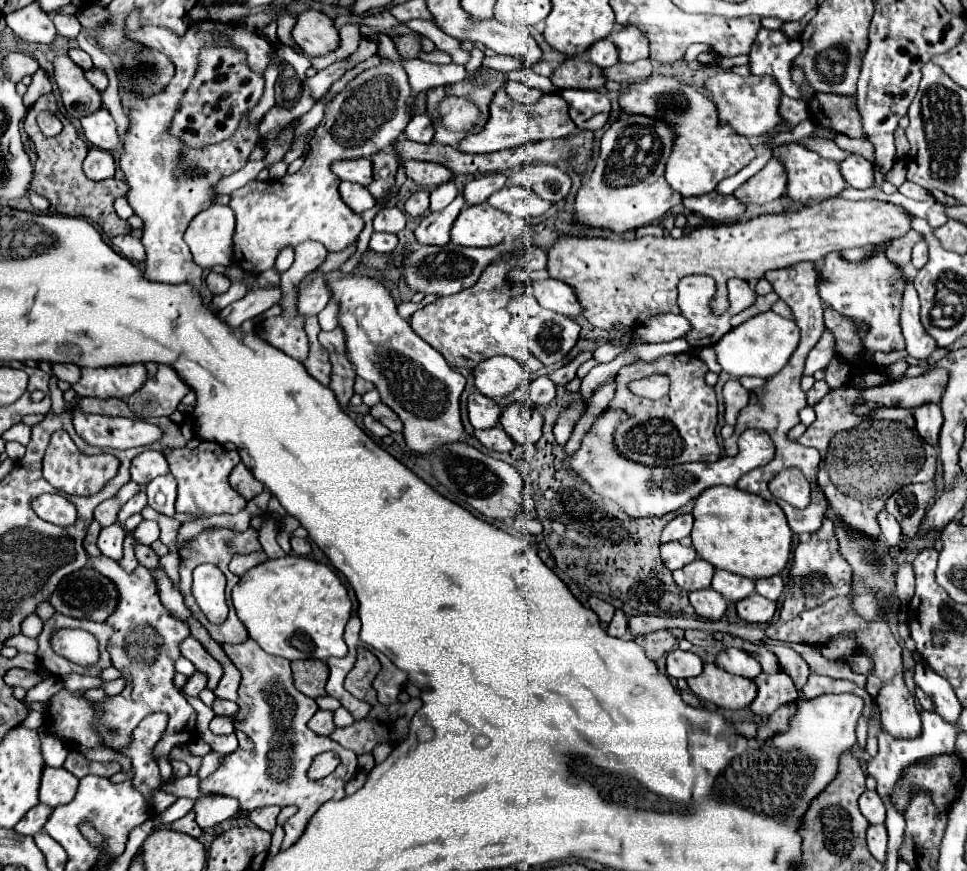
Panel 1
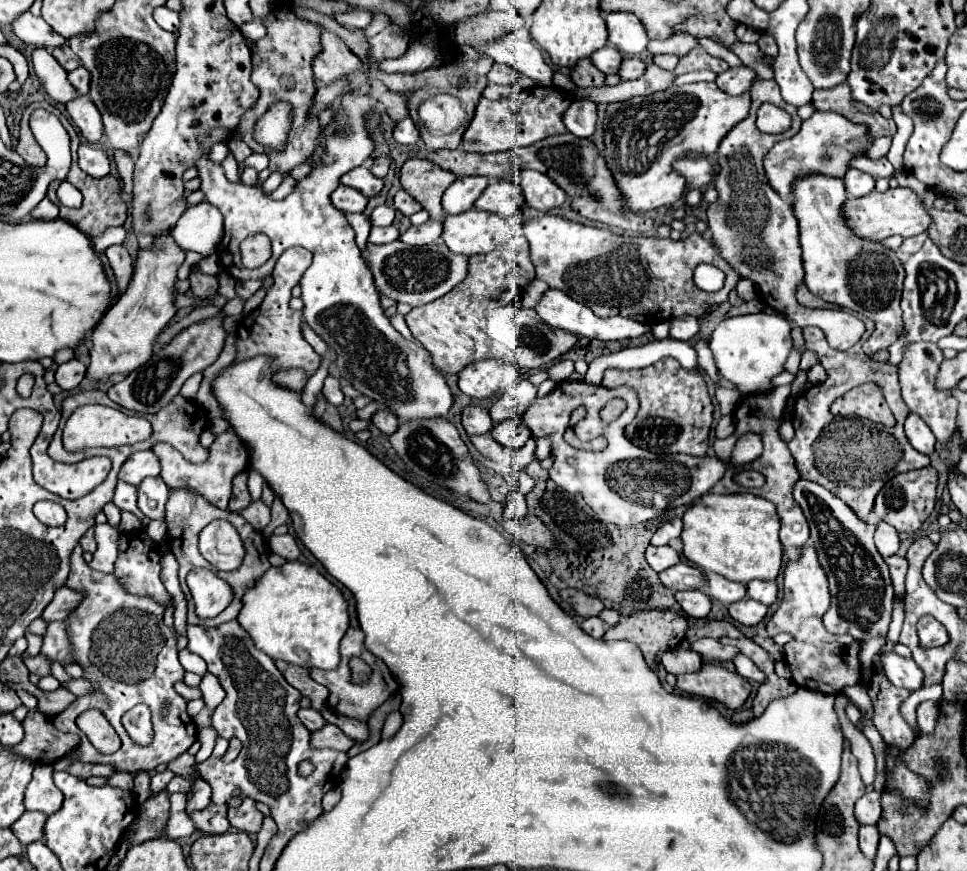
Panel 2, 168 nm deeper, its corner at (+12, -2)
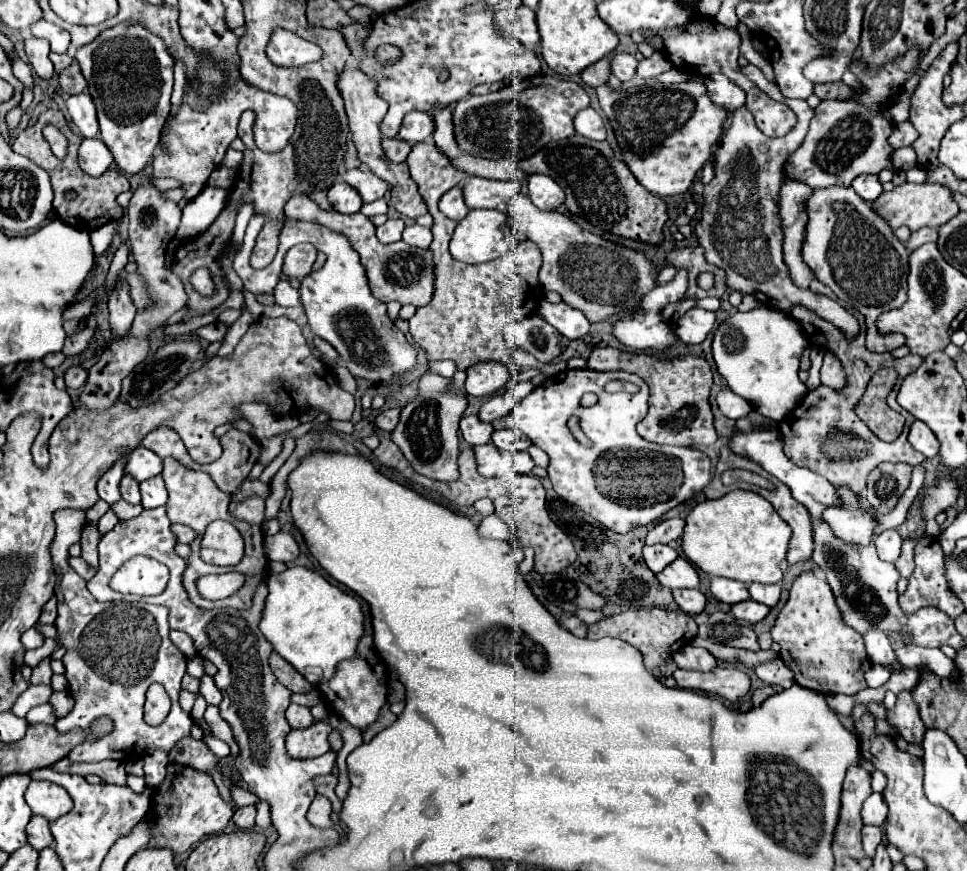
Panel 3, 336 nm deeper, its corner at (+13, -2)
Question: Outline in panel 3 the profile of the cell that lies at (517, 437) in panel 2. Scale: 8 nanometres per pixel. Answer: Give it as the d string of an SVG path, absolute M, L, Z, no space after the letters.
M499 429L493 433L493 443L499 451L525 451L531 441L521 431L513 429Z

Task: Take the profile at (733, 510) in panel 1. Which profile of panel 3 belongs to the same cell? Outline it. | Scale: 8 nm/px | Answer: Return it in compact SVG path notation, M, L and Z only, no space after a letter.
M731 491L691 509L685 519L681 547L685 557L705 573L743 583L779 583L789 537L789 525L781 521L767 499L753 491Z

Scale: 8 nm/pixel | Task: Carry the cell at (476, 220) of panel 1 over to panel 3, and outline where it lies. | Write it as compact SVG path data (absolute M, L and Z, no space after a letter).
M479 209L479 211L469 211L467 217L457 223L451 243L449 243L449 251L451 251L453 259L457 259L457 261L485 263L485 261L491 261L495 257L509 253L517 243L519 243L519 233L511 227L511 221L505 213Z

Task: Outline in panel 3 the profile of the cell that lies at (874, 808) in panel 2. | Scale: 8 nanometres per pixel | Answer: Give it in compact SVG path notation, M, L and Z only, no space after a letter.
M873 793L865 799L863 807L861 807L861 817L863 817L863 825L883 825L885 817L887 817L887 805L881 793Z

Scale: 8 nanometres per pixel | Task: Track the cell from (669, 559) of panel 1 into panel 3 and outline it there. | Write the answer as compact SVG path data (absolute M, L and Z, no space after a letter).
M645 545L643 549L643 559L653 573L659 573L661 569L665 569L669 563L673 563L675 557L677 557L677 551L669 545L651 545L651 547Z

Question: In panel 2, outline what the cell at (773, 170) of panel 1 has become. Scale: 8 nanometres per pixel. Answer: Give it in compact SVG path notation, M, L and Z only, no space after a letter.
M814 111L810 119L806 119L792 139L780 141L772 147L772 151L764 159L764 169L770 185L776 193L780 193L784 199L792 195L792 183L806 175L832 175L842 179L846 171L850 169L850 161L856 157L862 157L868 147L872 145L870 133L866 133L866 125L854 125L846 117L838 113L820 113Z

